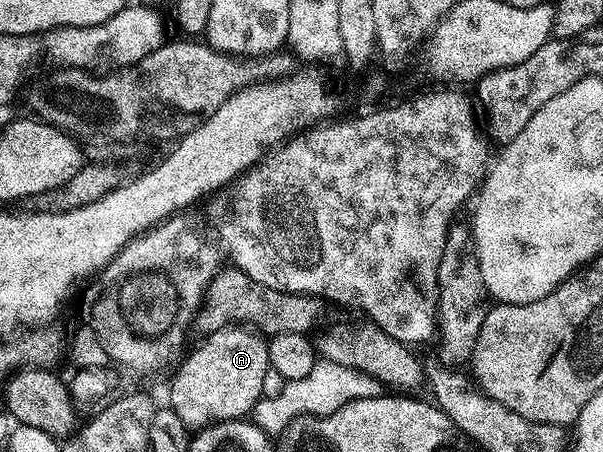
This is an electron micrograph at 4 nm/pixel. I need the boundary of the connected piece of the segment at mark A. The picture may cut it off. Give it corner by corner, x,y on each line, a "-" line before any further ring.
228,325
210,332
206,338
196,351
186,352
187,360
171,379
169,406
188,429
250,416
255,404
264,398
263,386
269,376
268,340
258,330
247,325

